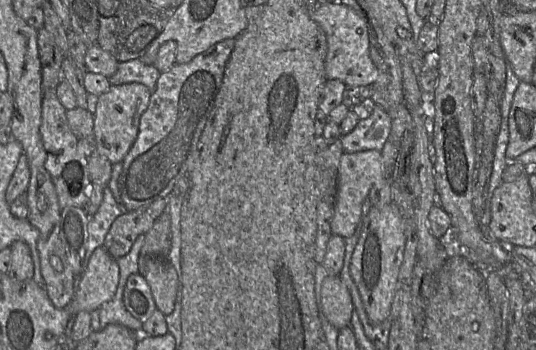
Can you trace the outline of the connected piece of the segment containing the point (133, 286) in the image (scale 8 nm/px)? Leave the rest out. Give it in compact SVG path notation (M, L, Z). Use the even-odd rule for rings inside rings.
M139 272L128 277L123 303L127 311L141 322L146 321L157 309L150 286Z

